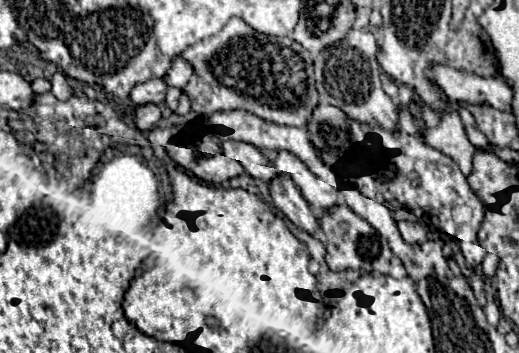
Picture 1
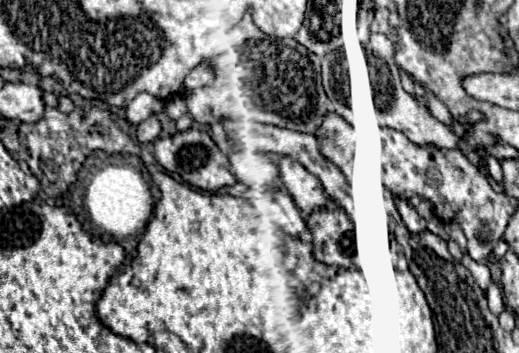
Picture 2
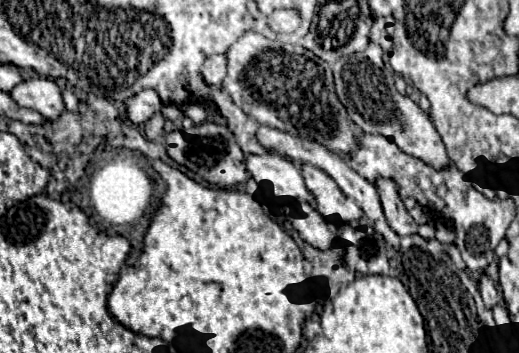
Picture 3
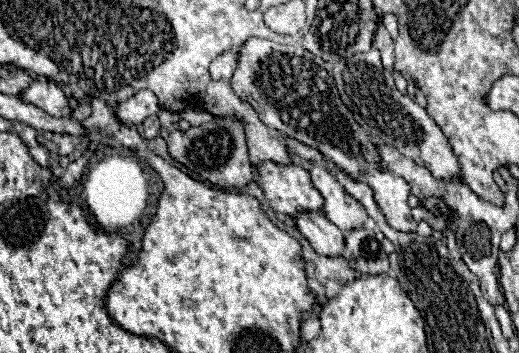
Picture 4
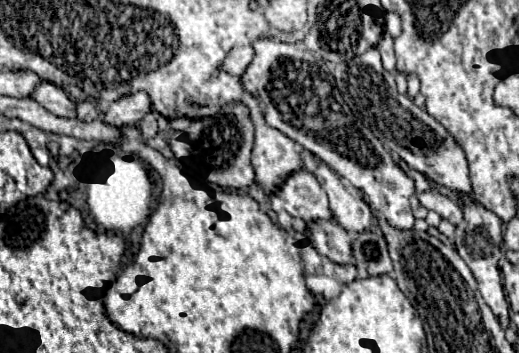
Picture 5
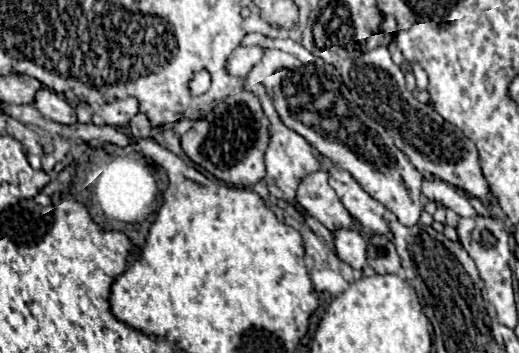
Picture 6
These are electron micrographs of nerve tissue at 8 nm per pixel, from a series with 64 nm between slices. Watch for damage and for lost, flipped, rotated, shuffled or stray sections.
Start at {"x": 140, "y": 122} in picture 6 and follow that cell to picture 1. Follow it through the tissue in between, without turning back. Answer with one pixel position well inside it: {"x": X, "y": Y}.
{"x": 148, "y": 115}

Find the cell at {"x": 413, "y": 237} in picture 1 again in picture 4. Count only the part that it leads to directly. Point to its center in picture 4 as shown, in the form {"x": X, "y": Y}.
{"x": 291, "y": 90}

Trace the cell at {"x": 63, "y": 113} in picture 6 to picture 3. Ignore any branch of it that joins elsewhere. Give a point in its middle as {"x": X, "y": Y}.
{"x": 42, "y": 95}

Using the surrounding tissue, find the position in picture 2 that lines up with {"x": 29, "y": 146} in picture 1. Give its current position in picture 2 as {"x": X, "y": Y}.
{"x": 13, "y": 151}

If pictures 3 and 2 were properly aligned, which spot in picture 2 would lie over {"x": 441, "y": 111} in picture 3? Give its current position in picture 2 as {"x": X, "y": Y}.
{"x": 448, "y": 105}

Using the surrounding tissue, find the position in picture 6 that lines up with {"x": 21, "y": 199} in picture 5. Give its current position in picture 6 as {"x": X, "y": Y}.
{"x": 14, "y": 202}

